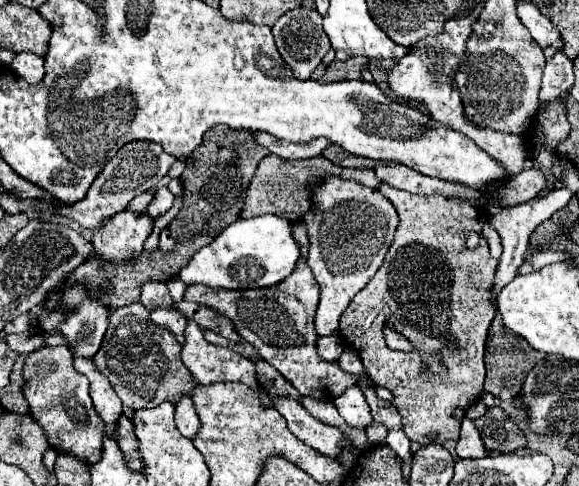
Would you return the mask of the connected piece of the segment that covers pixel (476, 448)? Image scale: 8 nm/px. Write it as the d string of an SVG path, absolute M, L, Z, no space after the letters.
M468 417L462 419L460 439L458 439L458 445L456 445L456 455L462 457L462 459L490 455L490 451L484 447L484 441L482 441L478 429L474 427L474 421L468 419Z

